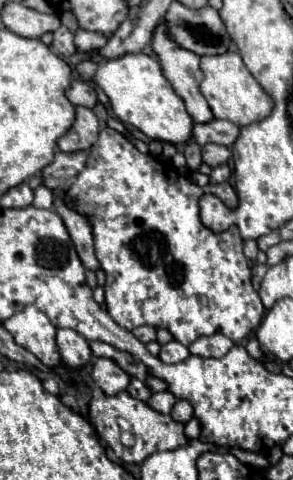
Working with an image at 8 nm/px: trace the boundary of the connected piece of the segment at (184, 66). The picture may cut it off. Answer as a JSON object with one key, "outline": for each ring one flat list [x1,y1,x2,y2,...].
{"outline":[[164,22,154,32,152,48,164,68,164,76,168,76,178,96,182,96,186,102,186,110,194,122,206,124,214,120,214,114,200,92,200,82,204,80,200,70,200,56,194,52,184,52,184,48,176,48,176,44,168,44,168,36,164,36]]}

